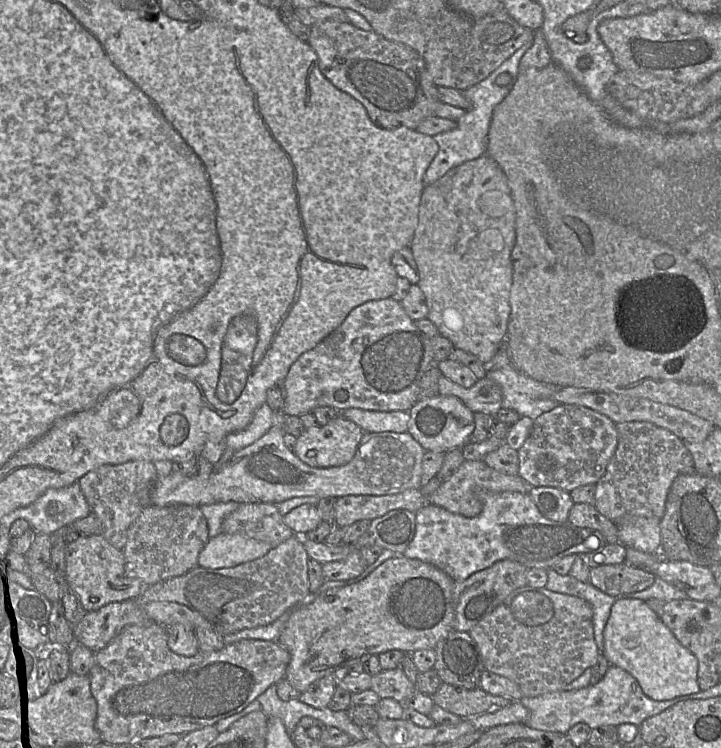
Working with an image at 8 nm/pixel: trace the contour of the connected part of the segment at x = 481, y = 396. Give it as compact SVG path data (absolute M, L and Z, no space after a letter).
M443 375L438 380L438 394L460 399L473 413L484 413L491 417L502 408L502 391L493 380L484 378L470 388L450 381Z

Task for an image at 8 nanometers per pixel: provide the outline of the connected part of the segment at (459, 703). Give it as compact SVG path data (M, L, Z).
M443 682L432 695L432 699L435 705L461 718L495 712L512 702L508 698L489 694L480 687L476 689L458 688Z

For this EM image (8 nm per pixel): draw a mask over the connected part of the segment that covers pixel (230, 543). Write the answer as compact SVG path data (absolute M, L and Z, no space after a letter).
M220 532L210 538L200 551L198 565L211 569L235 567L260 558L271 549L265 542L240 534Z

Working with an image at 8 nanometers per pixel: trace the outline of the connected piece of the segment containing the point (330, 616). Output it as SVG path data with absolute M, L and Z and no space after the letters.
M397 555L375 568L368 576L359 582L345 585L343 587L328 589L325 593L316 592L305 599L301 604L287 613L286 624L281 631L278 642L287 649L290 654L290 662L286 669L285 679L292 687L300 693L306 691L311 684L322 677L328 675L341 675L347 664L353 659L359 659L363 655L379 655L390 650L404 651L411 654L414 651L422 649L434 649L436 644L444 638L454 628L455 620L455 599L454 599L454 581L443 571L435 566L422 562L417 559L410 559L403 555Z

